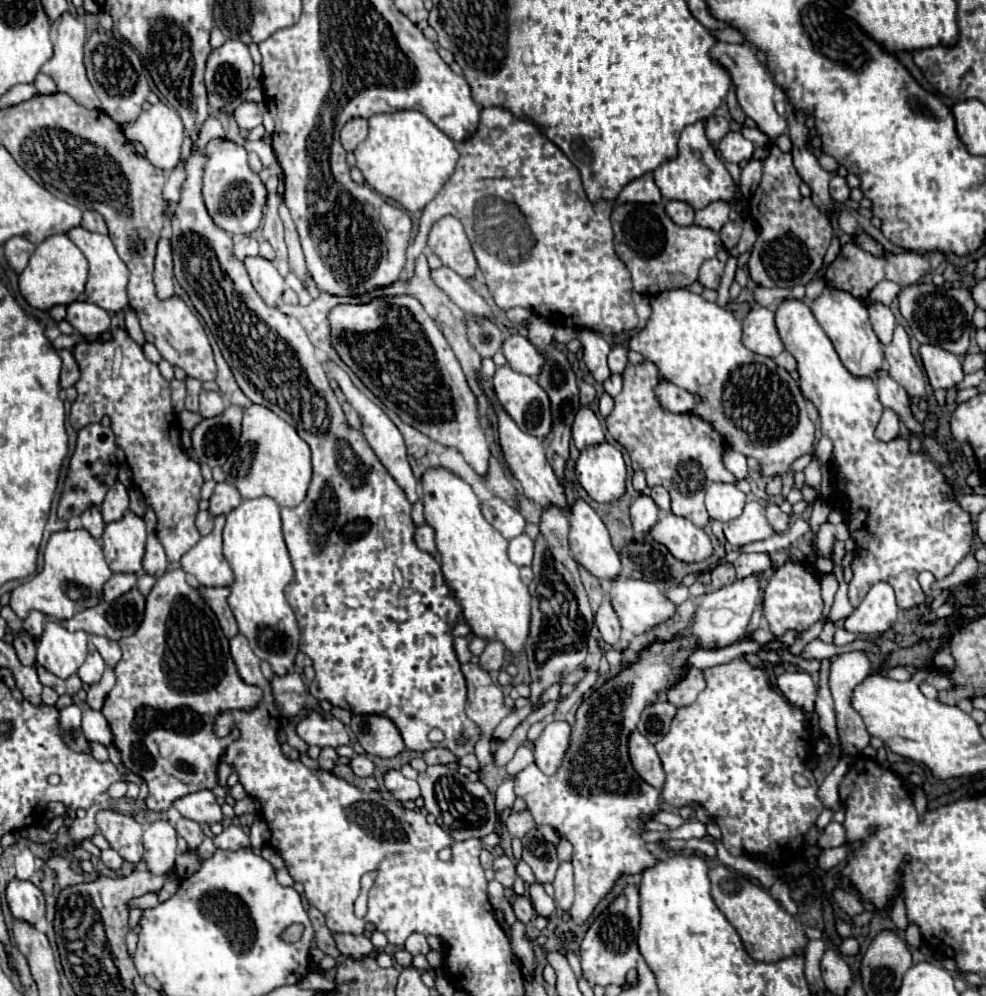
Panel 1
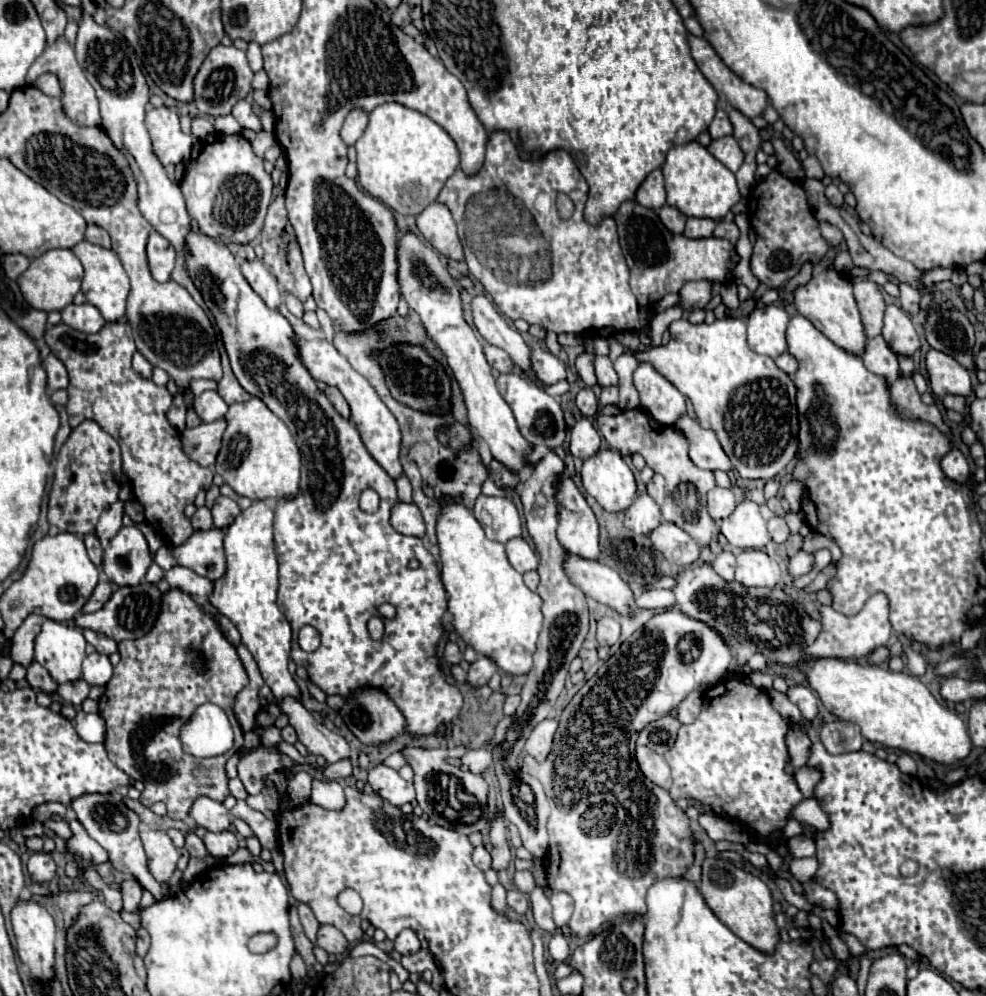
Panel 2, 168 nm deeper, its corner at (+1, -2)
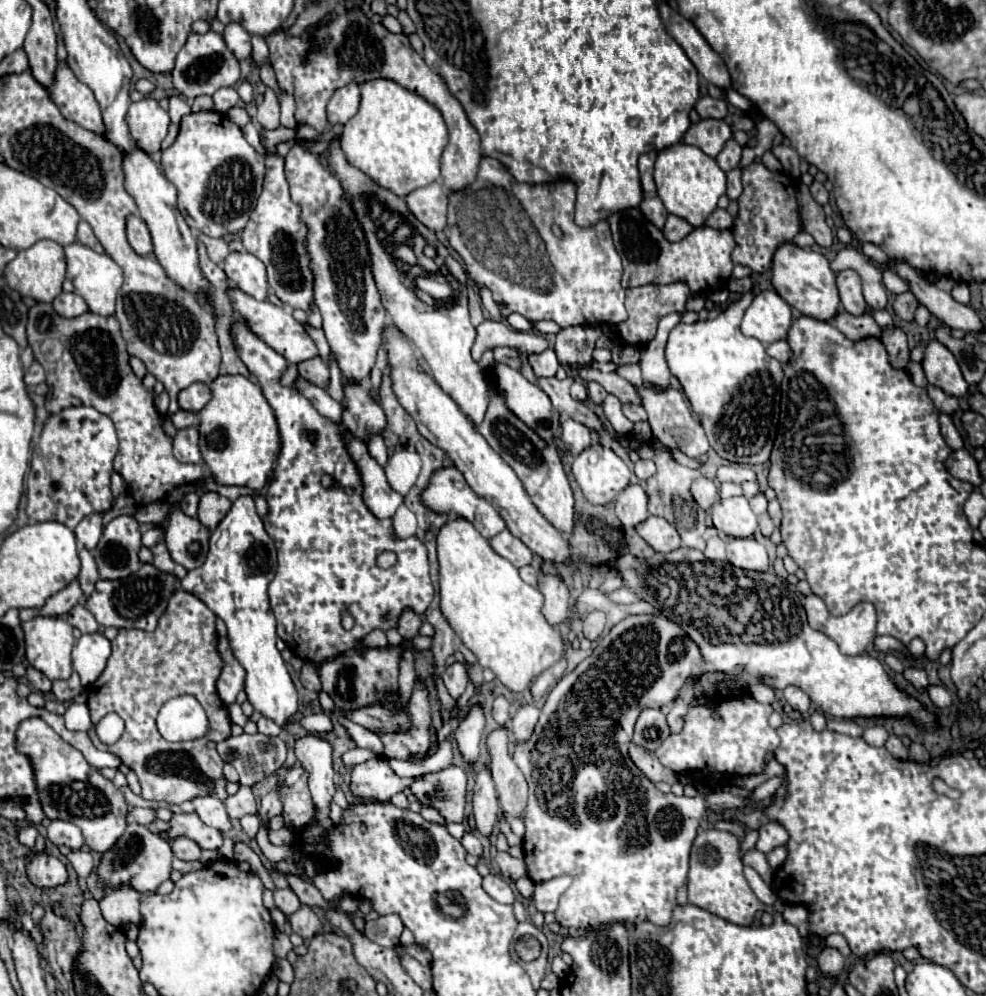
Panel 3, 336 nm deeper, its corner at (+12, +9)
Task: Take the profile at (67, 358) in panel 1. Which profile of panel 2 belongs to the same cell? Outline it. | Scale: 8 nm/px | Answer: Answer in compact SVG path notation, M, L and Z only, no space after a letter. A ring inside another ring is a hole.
M50 354L50 356L44 360L42 366L44 366L46 376L48 376L48 390L50 390L50 392L68 386L68 372L66 372L64 364L62 364L56 356Z

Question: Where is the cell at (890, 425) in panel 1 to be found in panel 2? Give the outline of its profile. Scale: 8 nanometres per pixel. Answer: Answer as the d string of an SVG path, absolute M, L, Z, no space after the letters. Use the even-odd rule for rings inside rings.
M900 372L898 380L890 386L890 392L892 392L892 402L898 406L898 410L900 410L902 416L920 418L920 420L932 422L940 432L944 432L948 436L948 440L954 440L952 430L944 422L942 412L938 410L938 406L928 406L928 404L924 404L920 400L920 394L918 394L918 390L914 386L912 376L904 376Z

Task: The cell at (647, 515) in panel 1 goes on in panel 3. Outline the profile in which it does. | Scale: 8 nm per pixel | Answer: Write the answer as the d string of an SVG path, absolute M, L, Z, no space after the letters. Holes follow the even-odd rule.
M629 485L615 501L615 513L625 527L635 527L649 517L647 493L641 485Z

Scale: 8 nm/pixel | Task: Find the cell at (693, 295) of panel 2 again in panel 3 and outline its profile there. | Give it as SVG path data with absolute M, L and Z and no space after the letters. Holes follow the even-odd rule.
M681 281L677 283L669 283L669 285L645 285L645 287L633 287L625 291L625 307L629 313L629 319L617 325L617 333L619 337L627 343L627 345L635 345L635 347L643 347L647 345L657 331L657 323L663 315L673 313L673 311L685 311L685 301L689 297L689 287Z

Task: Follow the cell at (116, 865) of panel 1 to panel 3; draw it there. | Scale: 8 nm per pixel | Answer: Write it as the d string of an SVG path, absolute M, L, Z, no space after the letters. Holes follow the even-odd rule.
M55 819L51 821L51 825L47 827L47 837L51 843L55 843L57 847L59 845L65 845L73 851L81 849L83 847L83 833L81 829L77 829L77 825L69 823L69 821L61 821L61 819Z

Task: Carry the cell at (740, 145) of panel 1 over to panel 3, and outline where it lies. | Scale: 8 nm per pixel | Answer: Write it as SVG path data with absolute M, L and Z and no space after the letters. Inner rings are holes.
M701 119L699 123L689 127L683 141L687 145L699 147L709 157L717 157L717 153L723 149L729 137L731 137L731 129L723 119Z

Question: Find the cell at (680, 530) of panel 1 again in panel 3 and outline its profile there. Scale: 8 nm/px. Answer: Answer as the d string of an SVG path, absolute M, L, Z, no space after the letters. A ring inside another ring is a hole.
M647 517L641 525L637 525L637 533L659 553L669 553L681 547L681 537L677 529L663 517Z

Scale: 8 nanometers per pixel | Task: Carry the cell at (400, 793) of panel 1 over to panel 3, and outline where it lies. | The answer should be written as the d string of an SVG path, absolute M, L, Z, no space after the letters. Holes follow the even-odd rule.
M377 757L355 765L351 771L351 791L369 801L389 801L395 793L409 787L414 779L399 777L387 763Z

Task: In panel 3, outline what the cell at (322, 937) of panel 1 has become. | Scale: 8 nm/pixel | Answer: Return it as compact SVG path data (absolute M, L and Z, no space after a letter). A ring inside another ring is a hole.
M287 887L287 889L275 889L275 903L277 903L277 907L285 913L285 915L293 915L299 907L301 907L301 903L299 903L299 899L297 899L297 895Z

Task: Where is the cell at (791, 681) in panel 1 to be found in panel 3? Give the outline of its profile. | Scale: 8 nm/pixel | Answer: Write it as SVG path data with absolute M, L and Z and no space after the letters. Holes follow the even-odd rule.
M789 685L789 687L785 687L785 689L783 689L783 695L785 695L787 703L789 703L795 711L805 713L805 711L809 709L809 697L807 697L799 687Z

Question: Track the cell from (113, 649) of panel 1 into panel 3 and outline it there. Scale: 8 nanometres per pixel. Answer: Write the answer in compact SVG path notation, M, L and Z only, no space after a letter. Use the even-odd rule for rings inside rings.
M79 603L75 605L69 615L67 615L67 621L69 625L77 627L81 633L99 633L101 631L101 625L95 621L95 617Z

